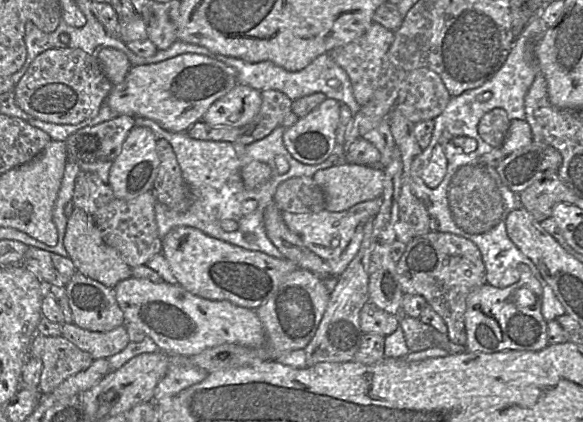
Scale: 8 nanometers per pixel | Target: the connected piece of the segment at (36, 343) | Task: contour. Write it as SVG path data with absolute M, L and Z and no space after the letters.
M37 334L29 347L28 358L39 358L43 368L38 390L49 395L68 377L87 369L93 358L65 337Z

